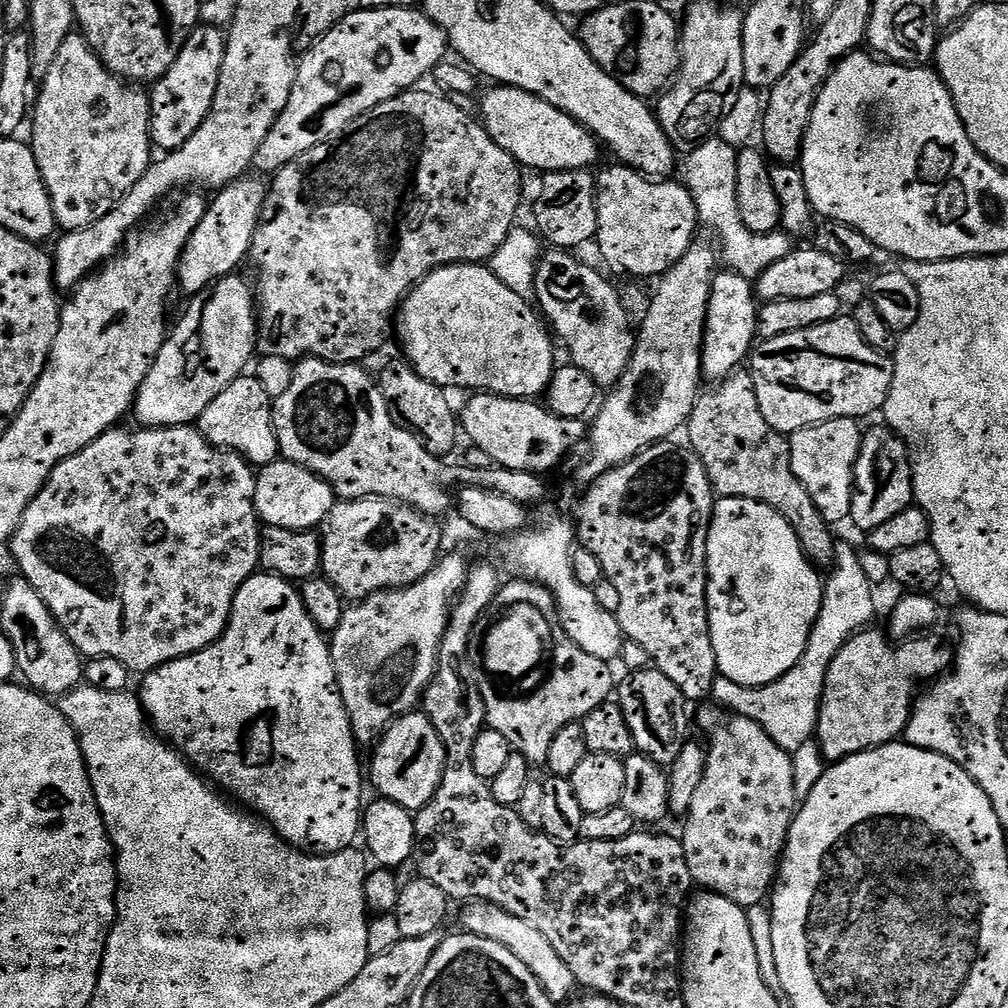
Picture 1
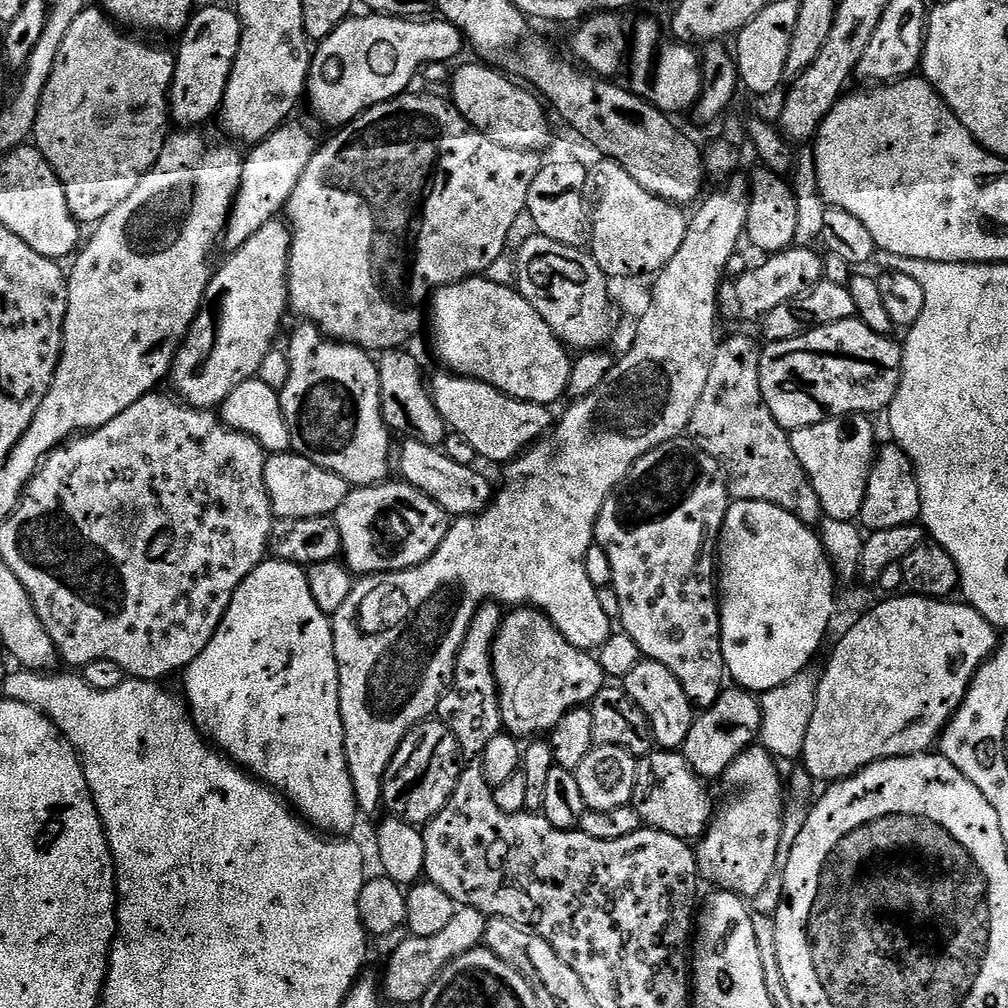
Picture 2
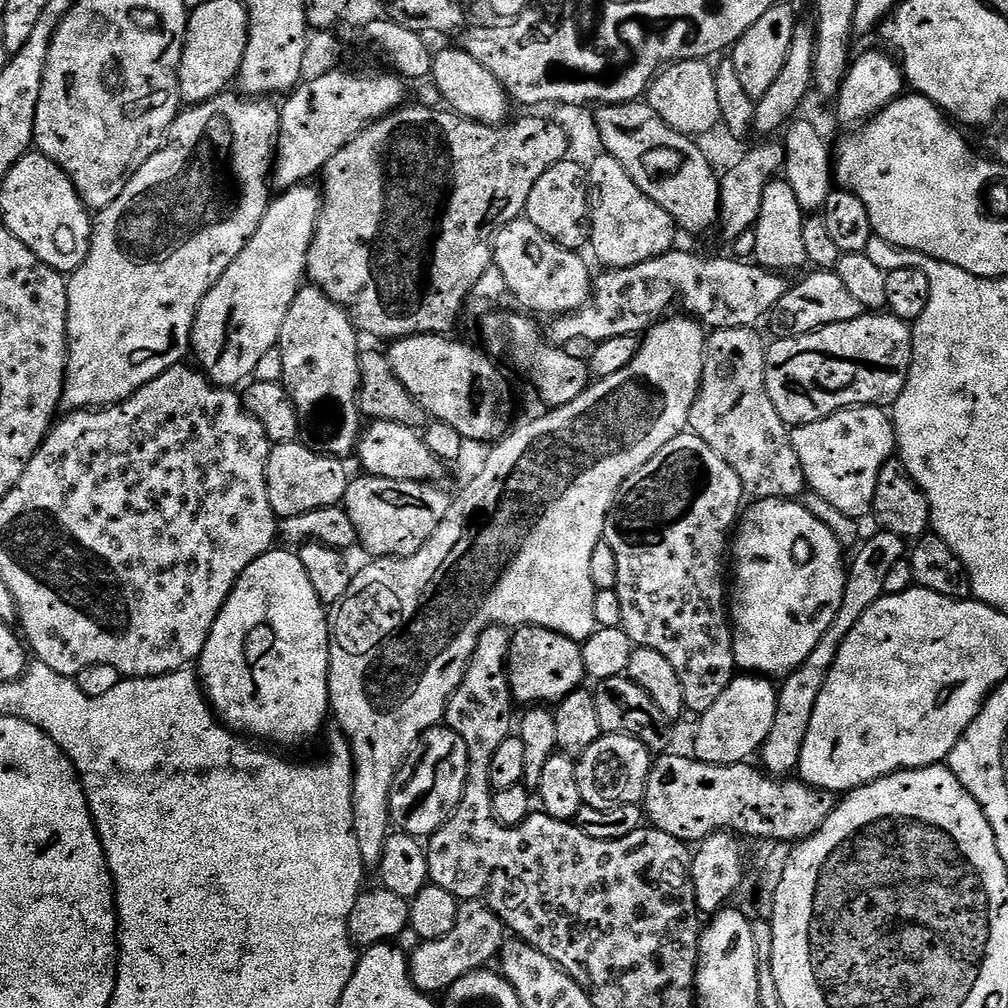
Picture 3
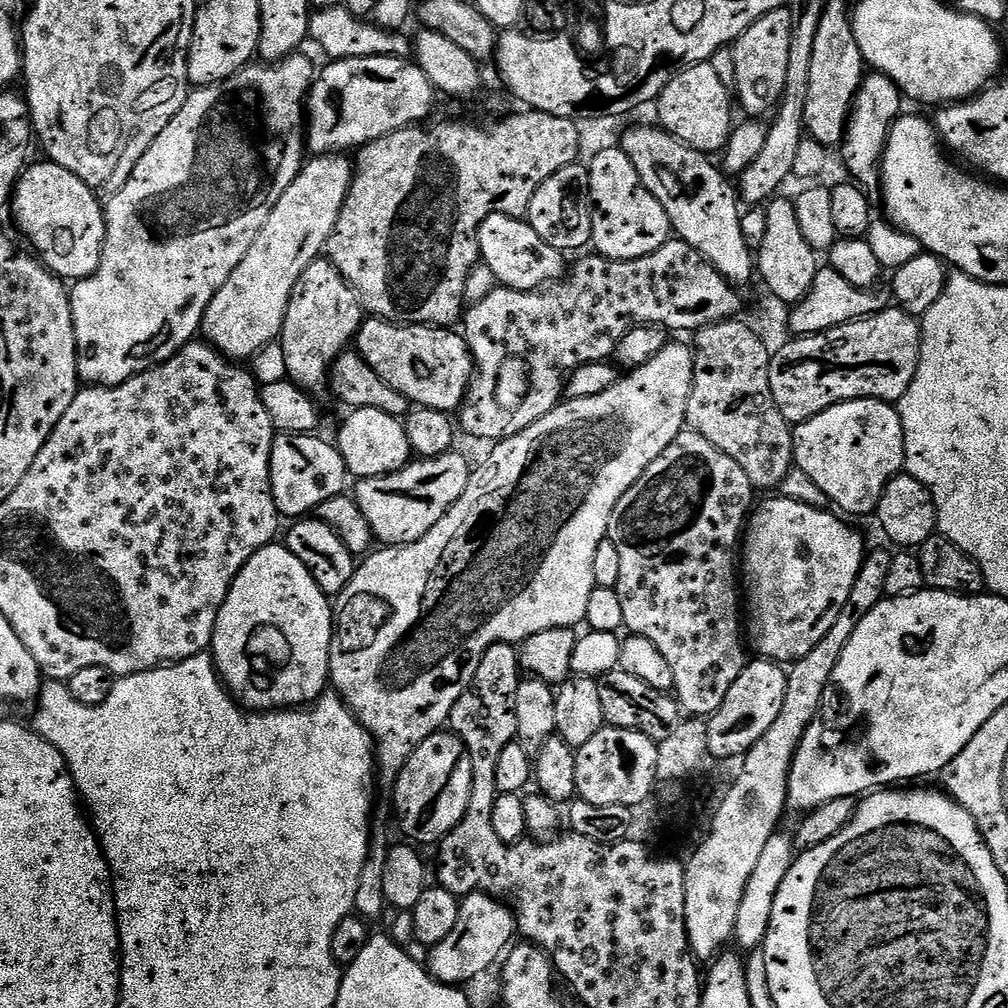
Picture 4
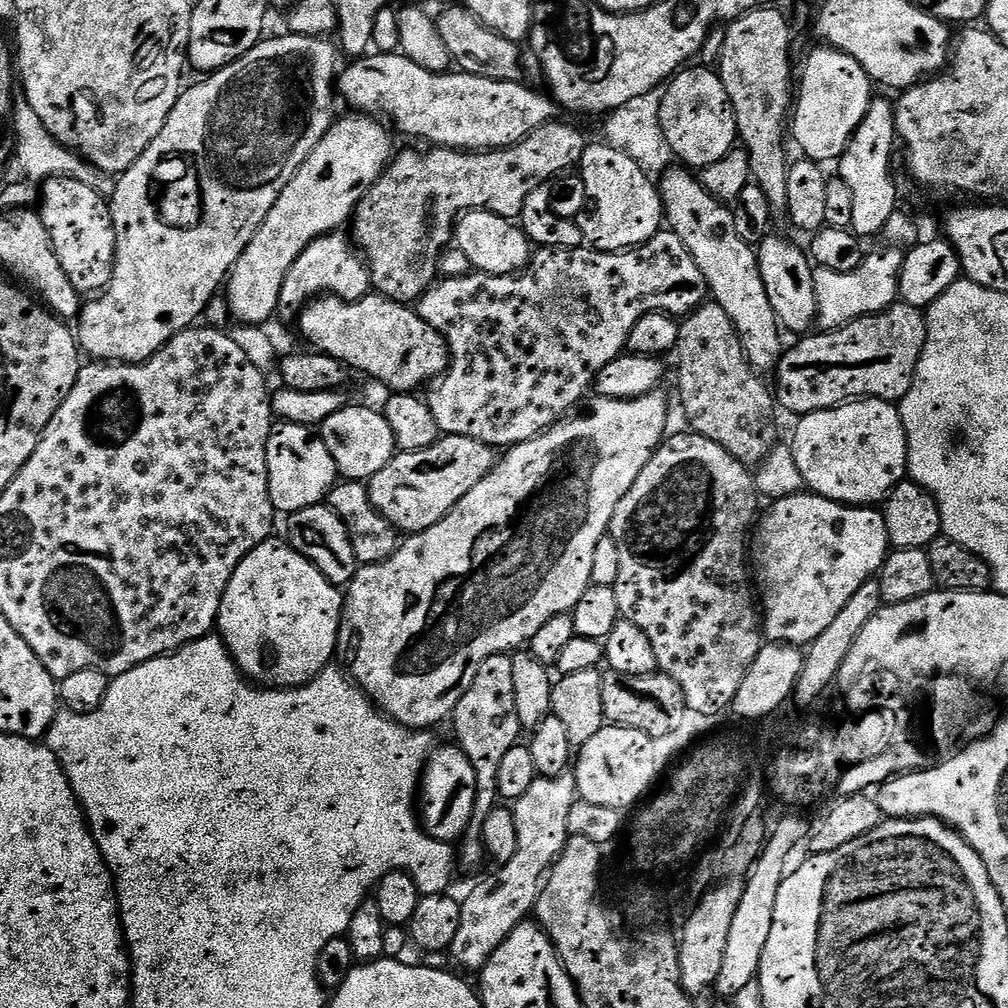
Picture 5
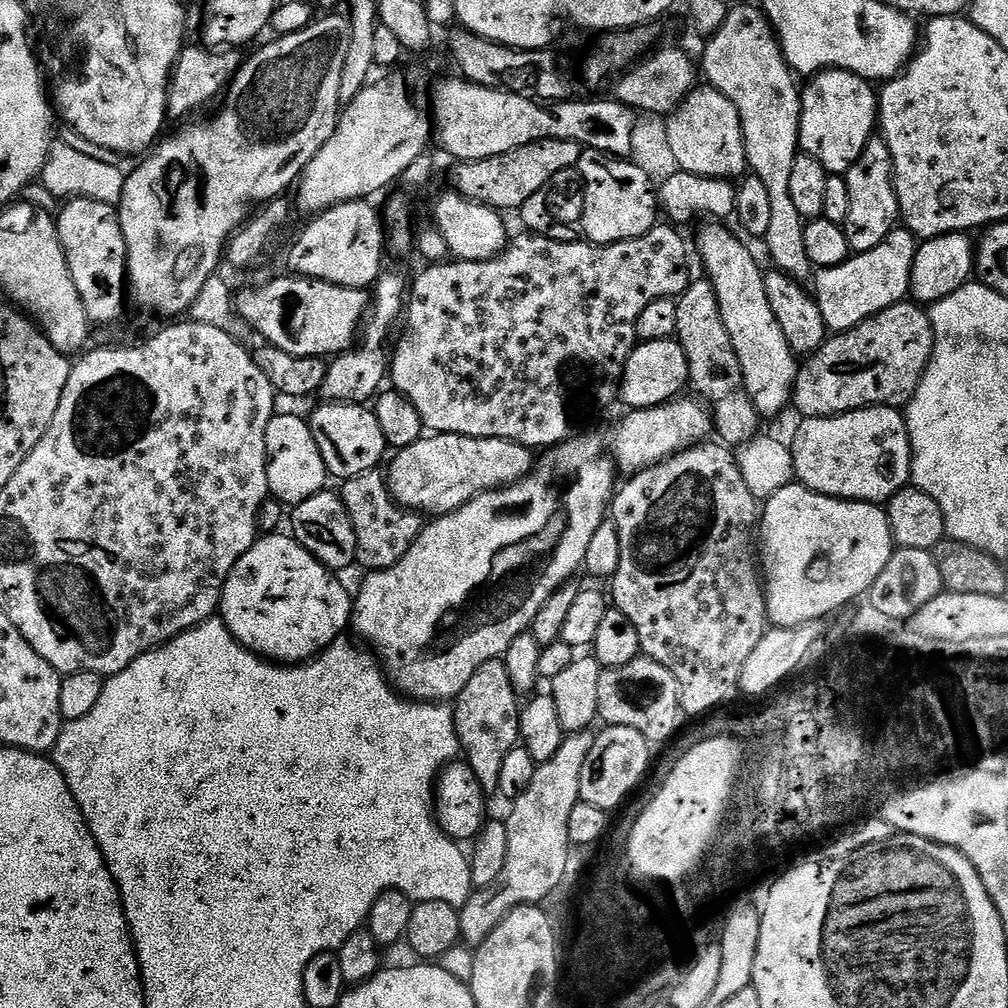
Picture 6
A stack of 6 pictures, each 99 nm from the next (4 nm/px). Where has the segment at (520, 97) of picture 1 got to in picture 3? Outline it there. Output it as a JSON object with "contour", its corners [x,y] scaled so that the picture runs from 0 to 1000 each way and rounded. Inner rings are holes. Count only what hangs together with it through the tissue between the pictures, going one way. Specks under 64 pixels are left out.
{"contour":[[[452,46],[442,49],[441,52],[433,52],[429,61],[427,79],[428,82],[433,82],[438,97],[441,99],[439,102],[455,115],[489,125],[499,124],[505,118],[504,92],[496,84],[494,77],[490,77],[490,73],[486,73],[486,69],[482,69],[482,65],[474,62],[474,58],[466,58],[466,54],[460,51],[459,47]]]}

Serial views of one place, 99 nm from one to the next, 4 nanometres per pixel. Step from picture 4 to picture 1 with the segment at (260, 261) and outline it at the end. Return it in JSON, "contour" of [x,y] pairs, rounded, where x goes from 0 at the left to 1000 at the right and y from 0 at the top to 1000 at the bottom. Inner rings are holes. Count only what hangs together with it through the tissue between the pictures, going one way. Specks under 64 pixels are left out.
{"contour":[[[238,272],[221,274],[207,286],[193,291],[189,295],[187,307],[179,313],[179,318],[170,322],[157,355],[153,355],[153,363],[149,363],[149,371],[145,371],[145,379],[135,392],[133,413],[145,425],[172,425],[178,421],[193,422],[198,416],[200,407],[228,383],[237,373],[243,372],[246,360],[251,360],[250,352],[255,352],[254,335],[256,332],[256,294]]]}

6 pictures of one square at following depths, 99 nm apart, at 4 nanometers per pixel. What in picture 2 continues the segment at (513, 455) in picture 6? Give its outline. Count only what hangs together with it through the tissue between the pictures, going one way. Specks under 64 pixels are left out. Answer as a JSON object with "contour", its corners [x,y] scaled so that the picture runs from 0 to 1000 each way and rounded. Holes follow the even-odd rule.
{"contour":[[[382,478],[350,483],[331,510],[335,530],[339,532],[337,546],[346,567],[369,571],[372,567],[394,567],[423,558],[438,542],[446,523],[446,513],[423,490],[400,478]]]}

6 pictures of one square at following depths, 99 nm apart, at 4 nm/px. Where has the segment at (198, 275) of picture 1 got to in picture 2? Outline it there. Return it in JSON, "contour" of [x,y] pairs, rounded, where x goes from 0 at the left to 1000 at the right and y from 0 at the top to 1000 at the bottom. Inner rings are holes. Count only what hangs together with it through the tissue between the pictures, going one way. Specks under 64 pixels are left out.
{"contour":[[[290,122],[275,127],[247,150],[250,152],[245,152],[240,181],[236,185],[234,198],[230,201],[226,222],[222,225],[220,246],[223,246],[223,251],[234,250],[241,242],[248,240],[248,236],[252,236],[252,232],[256,232],[264,220],[275,217],[285,207],[286,197],[296,183],[296,177],[300,175],[300,169],[304,169],[315,146],[315,139],[310,136],[308,128]]]}

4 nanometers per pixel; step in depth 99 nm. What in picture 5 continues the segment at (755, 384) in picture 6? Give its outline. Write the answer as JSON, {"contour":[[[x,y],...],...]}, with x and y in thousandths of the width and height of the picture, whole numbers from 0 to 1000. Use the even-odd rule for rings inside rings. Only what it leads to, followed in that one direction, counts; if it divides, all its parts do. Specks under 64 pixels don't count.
{"contour":[[[665,166],[654,177],[653,186],[662,225],[677,236],[683,251],[692,260],[705,297],[720,308],[720,315],[728,321],[742,362],[755,371],[765,370],[773,361],[780,341],[774,338],[774,319],[768,312],[768,304],[764,304],[764,296],[760,296],[760,284],[756,284],[751,247],[732,236],[725,205],[704,193],[682,166]]]}

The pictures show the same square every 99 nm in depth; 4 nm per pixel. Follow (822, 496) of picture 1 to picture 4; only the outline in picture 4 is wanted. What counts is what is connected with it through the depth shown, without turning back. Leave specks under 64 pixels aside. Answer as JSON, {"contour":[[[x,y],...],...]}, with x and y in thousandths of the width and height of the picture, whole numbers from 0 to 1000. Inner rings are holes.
{"contour":[[[840,397],[834,401],[823,403],[819,407],[815,407],[808,415],[804,415],[800,419],[791,421],[786,425],[786,455],[789,463],[796,465],[814,484],[815,490],[819,490],[822,501],[828,502],[834,509],[842,508],[845,512],[864,513],[868,509],[870,502],[873,501],[873,495],[881,479],[888,472],[892,472],[897,468],[897,432],[895,431],[895,419],[893,418],[892,408],[884,400],[875,397]]]}

